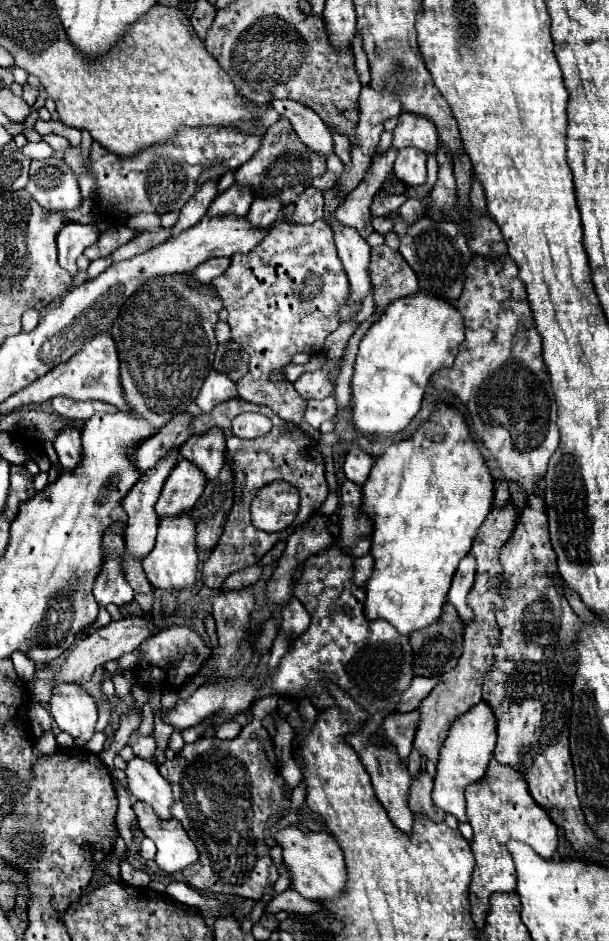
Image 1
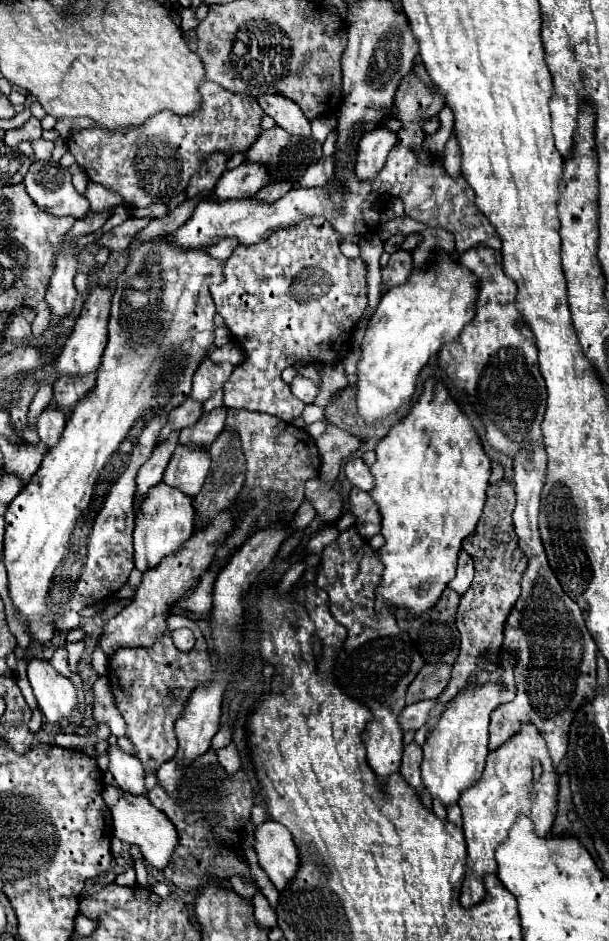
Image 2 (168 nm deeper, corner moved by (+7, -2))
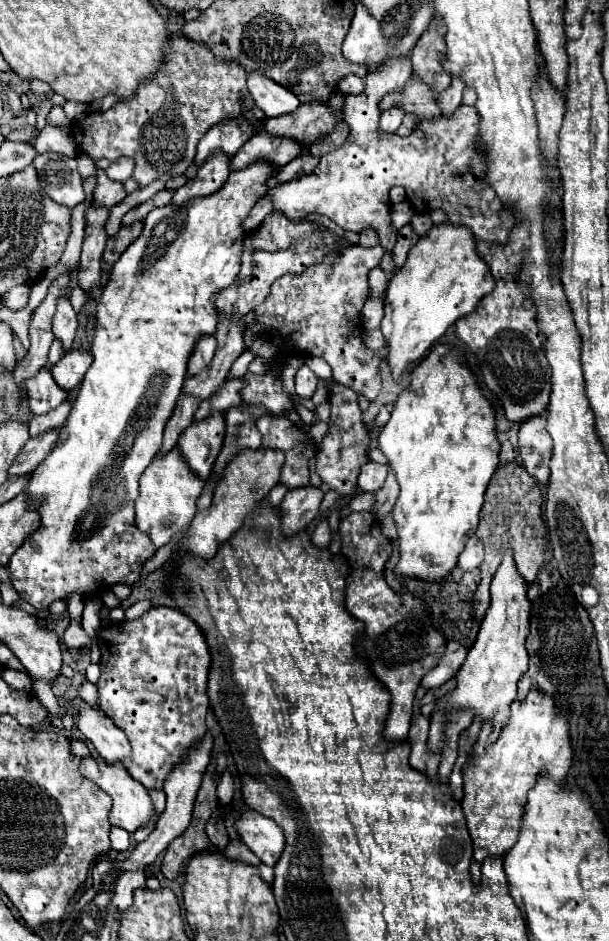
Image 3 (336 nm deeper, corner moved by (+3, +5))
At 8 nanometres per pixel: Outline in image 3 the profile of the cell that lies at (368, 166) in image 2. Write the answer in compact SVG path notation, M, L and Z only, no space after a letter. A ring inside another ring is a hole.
M391 107L391 109L387 109L387 111L381 115L381 129L387 131L387 133L393 133L393 131L401 125L403 115L405 115L405 111L399 109L399 107Z

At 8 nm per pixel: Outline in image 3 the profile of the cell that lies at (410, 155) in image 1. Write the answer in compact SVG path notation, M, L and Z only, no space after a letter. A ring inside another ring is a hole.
M409 57L385 59L375 71L369 71L365 77L365 91L361 95L347 95L343 103L343 119L351 125L347 141L329 155L323 155L313 173L281 183L269 191L275 205L273 209L291 219L321 213L345 231L361 233L361 229L373 227L379 233L381 247L385 249L379 263L385 273L395 271L391 249L395 245L397 231L393 229L389 213L389 189L393 185L405 187L407 199L415 211L425 213L439 207L447 209L447 219L451 223L467 225L473 235L483 241L507 243L515 223L513 211L505 209L505 203L485 181L487 161L477 141L479 113L475 107L461 105L449 119L437 117L433 121L421 121L421 125L407 137L381 131L381 113L377 103L385 93L401 89L411 71Z

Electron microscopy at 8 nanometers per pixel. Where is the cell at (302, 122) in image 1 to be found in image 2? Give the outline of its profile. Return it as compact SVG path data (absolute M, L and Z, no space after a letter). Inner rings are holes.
M267 94L259 96L257 102L265 110L265 114L269 114L289 134L311 136L311 122L301 114L301 108L293 100L279 94Z

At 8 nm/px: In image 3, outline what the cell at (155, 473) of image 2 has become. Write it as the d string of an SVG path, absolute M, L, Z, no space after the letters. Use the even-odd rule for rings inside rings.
M185 393L179 395L177 405L175 405L175 411L173 411L171 419L165 425L161 453L167 453L167 451L171 451L177 445L179 435L193 423L193 415L195 415L199 403L201 403L201 399L197 399L193 395L185 395Z

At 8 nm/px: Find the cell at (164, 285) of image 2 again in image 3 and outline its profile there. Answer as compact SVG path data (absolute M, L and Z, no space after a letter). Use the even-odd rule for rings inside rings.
M257 161L241 171L231 171L217 195L153 209L145 219L141 237L113 265L109 283L97 303L97 325L91 345L93 365L81 381L55 449L33 471L25 489L33 497L45 497L39 509L41 527L11 557L9 579L21 599L29 601L37 611L49 609L49 603L67 599L73 591L93 595L115 583L131 587L139 581L143 563L155 555L153 541L135 525L133 505L139 495L139 477L161 449L163 427L175 409L187 377L187 359L197 339L215 331L217 313L211 295L229 287L239 275L245 239L243 219L267 193L267 179L275 177L277 171L279 167L273 163Z

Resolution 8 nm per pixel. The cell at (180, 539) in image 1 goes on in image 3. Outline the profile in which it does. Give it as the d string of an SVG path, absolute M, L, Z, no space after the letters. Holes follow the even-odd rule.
M173 447L165 455L157 453L139 479L139 497L135 501L137 527L153 539L153 545L157 549L163 547L177 531L181 531L185 525L191 523L195 515L195 501L205 487L205 481L193 475L189 465L181 457L183 455L179 447Z

